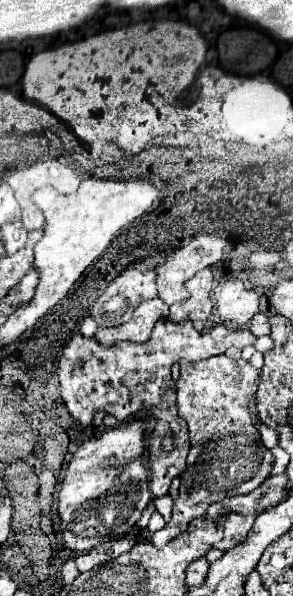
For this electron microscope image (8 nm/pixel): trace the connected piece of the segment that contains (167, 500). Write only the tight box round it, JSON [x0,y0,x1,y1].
[153,496,173,522]

